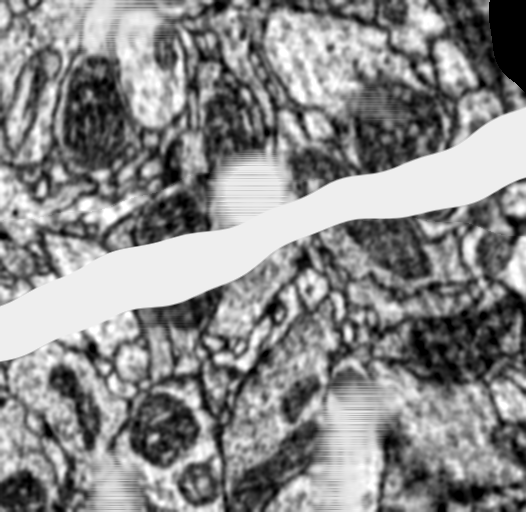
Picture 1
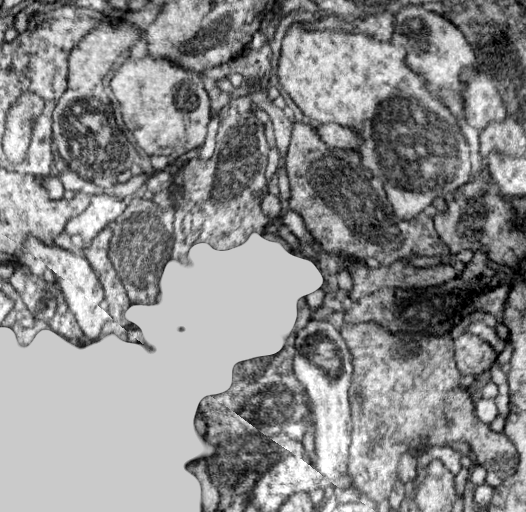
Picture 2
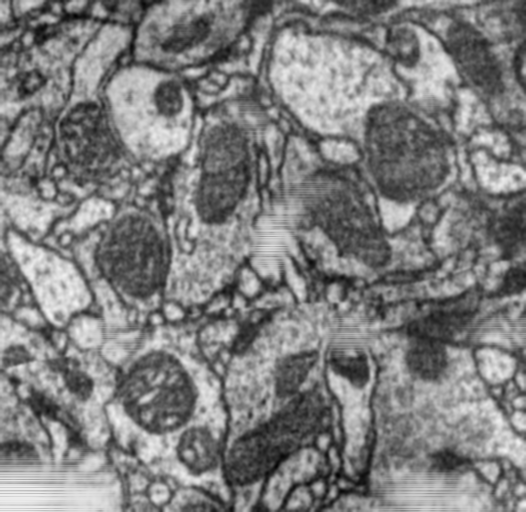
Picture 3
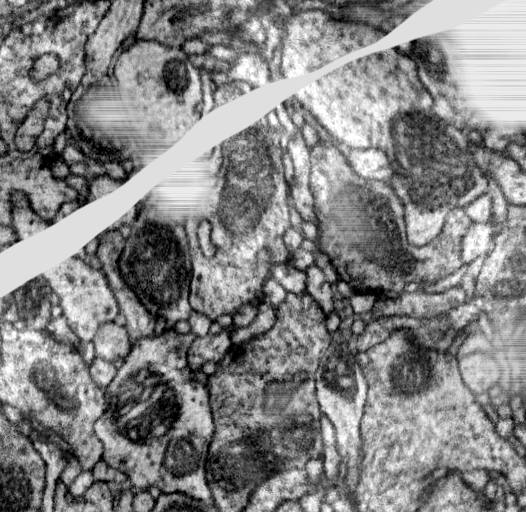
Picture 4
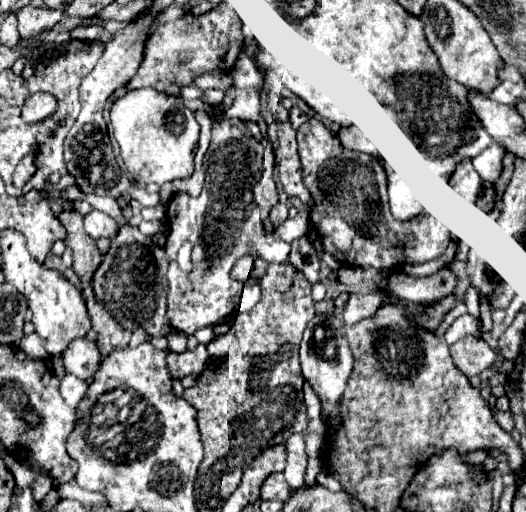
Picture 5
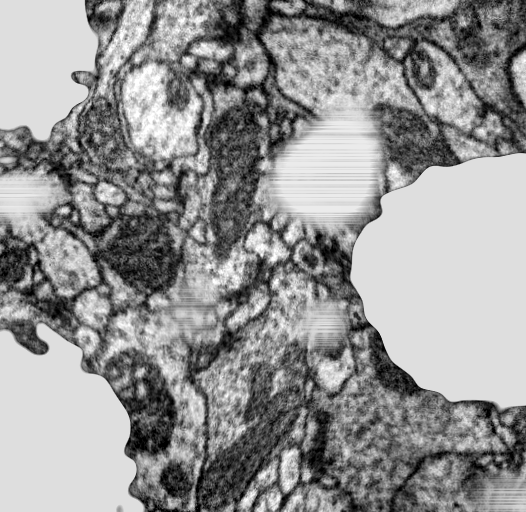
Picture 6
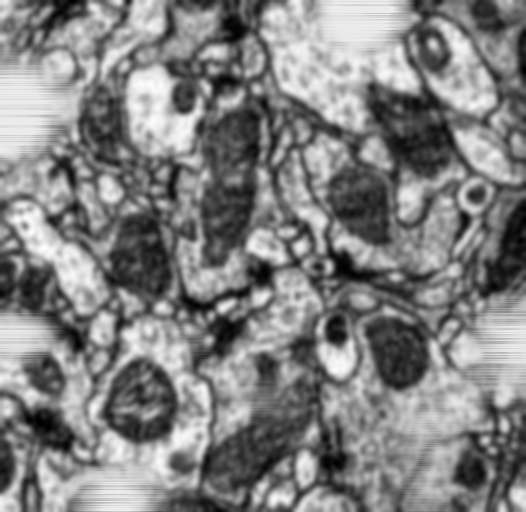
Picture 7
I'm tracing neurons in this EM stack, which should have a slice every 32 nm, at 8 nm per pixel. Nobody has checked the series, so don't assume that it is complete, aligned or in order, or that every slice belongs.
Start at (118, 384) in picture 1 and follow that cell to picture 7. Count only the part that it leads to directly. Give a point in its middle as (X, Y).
(102, 358)

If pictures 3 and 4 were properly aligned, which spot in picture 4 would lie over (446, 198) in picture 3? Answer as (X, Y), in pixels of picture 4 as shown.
(473, 210)

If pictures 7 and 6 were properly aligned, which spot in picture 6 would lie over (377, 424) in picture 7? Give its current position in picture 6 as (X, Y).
(368, 423)

